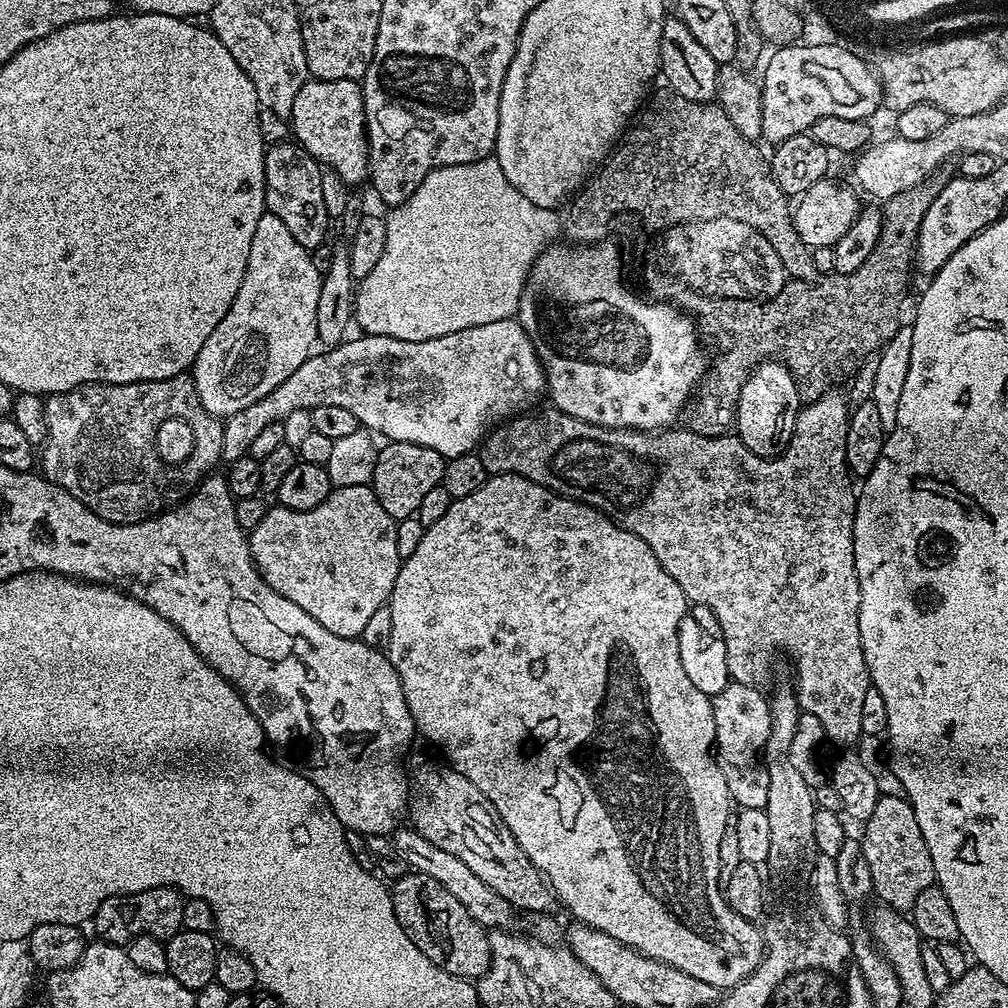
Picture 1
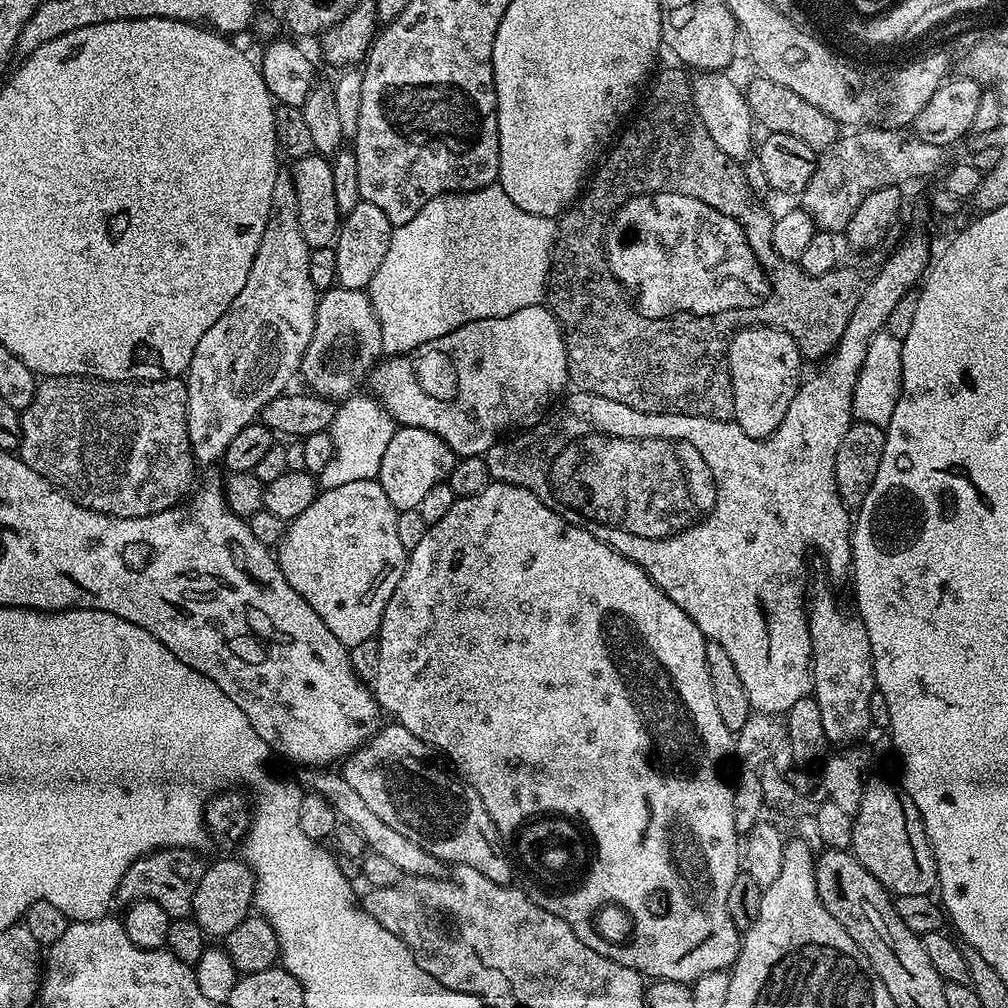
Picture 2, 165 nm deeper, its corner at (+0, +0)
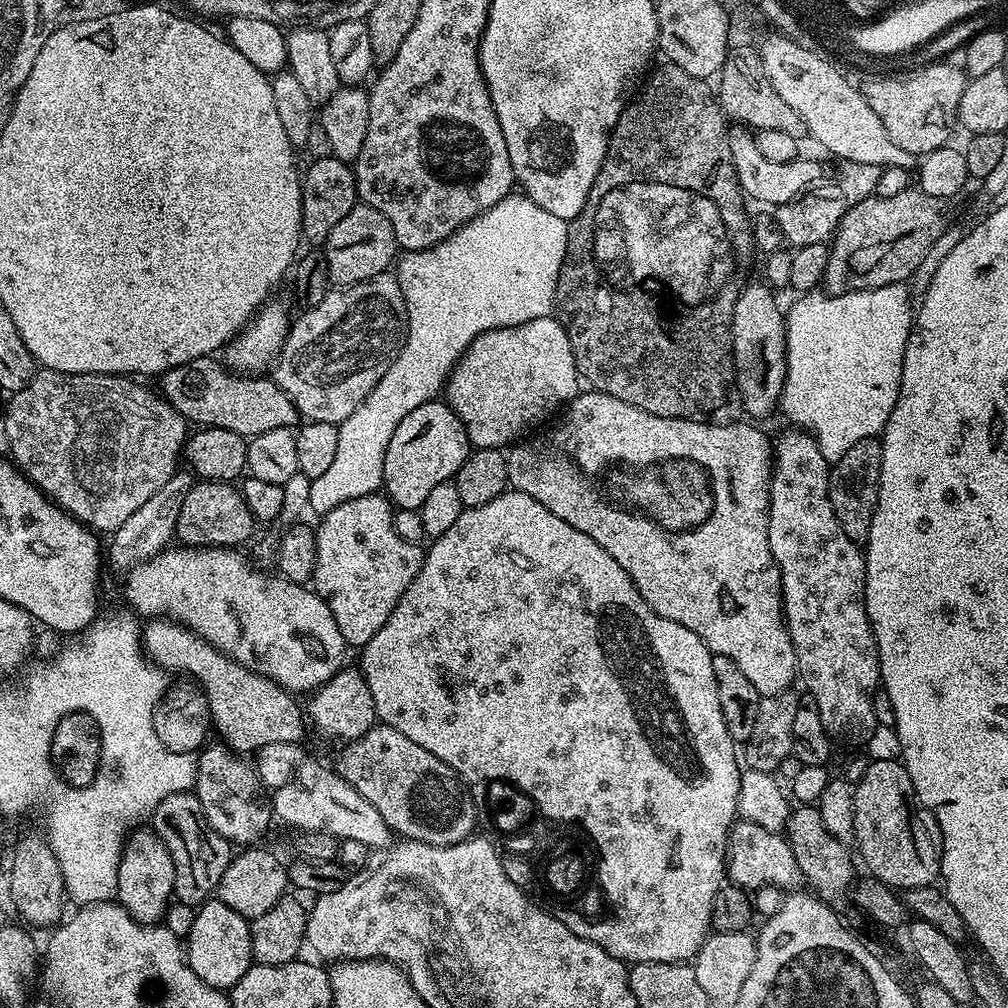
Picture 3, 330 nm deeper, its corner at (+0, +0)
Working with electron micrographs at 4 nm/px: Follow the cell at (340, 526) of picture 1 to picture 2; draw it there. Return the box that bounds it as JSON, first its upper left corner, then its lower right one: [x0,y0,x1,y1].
[275,479,409,649]

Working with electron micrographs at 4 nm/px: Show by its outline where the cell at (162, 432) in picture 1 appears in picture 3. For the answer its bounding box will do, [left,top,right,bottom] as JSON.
[4,368,190,534]

